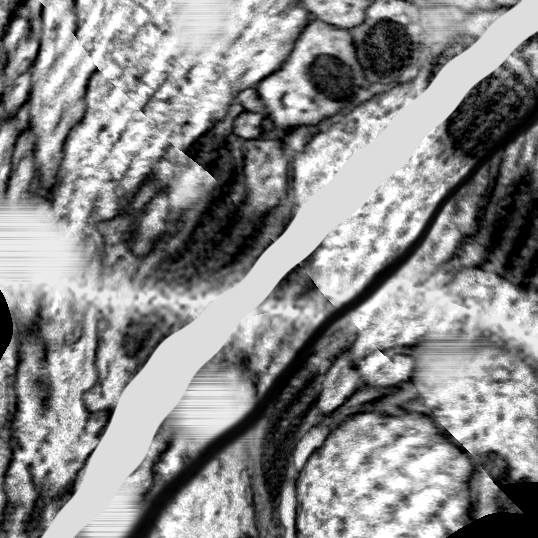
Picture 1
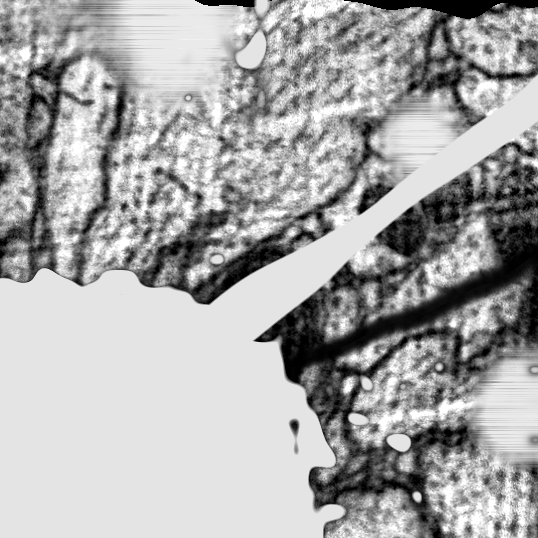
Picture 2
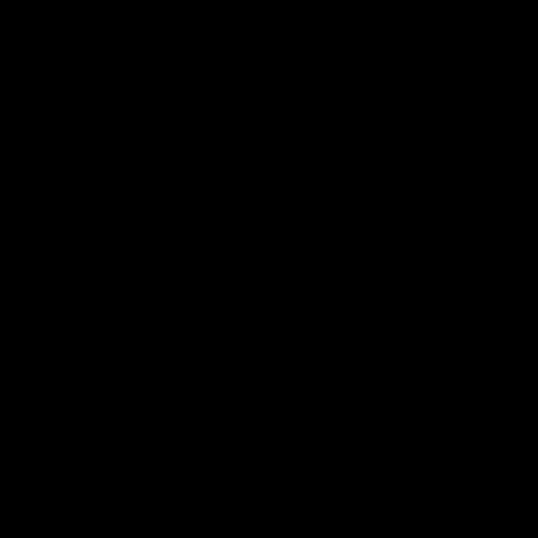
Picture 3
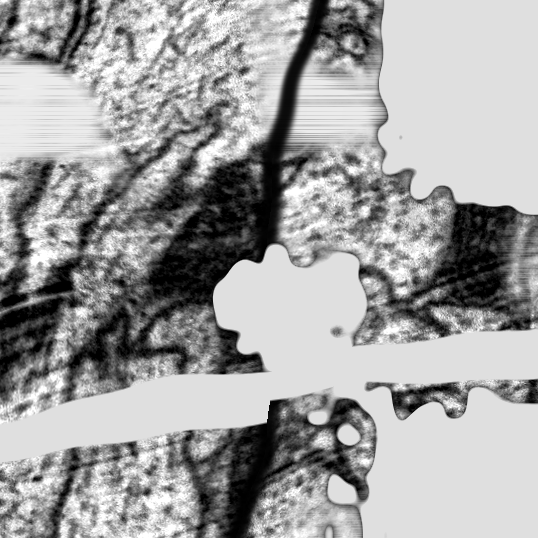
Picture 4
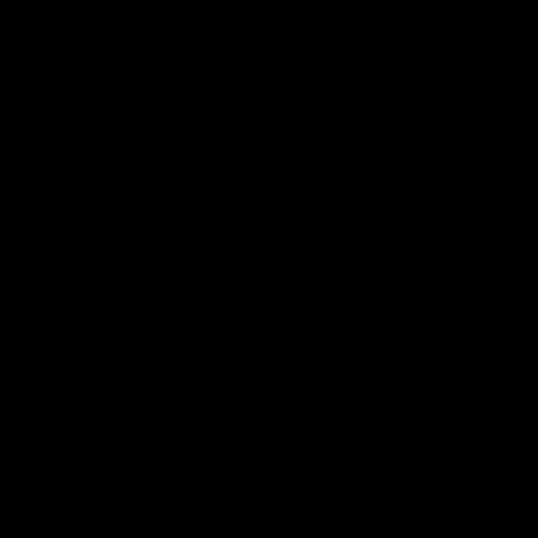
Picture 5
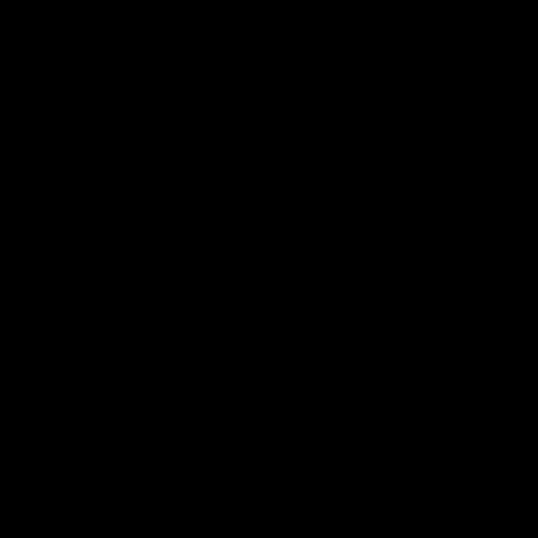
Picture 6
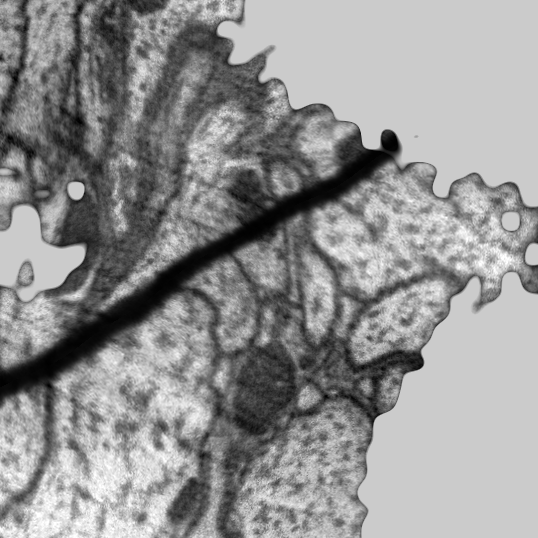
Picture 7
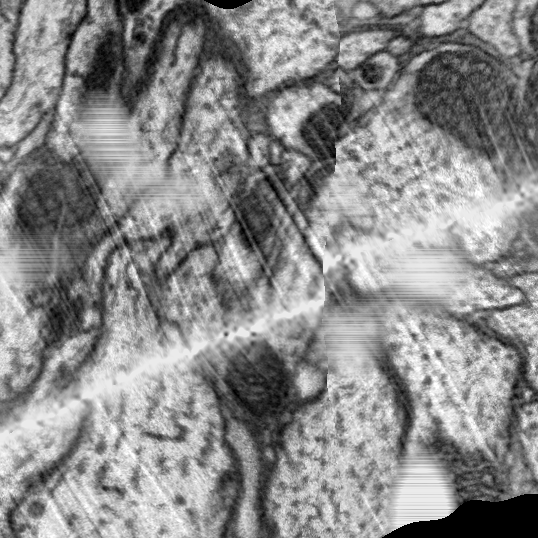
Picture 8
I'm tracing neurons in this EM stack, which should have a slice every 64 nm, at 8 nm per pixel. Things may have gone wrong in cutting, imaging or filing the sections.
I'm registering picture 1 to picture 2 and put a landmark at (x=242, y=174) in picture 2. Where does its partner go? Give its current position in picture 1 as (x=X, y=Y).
(x=176, y=58)

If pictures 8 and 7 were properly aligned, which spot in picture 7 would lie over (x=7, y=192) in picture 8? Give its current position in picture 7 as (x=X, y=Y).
(x=50, y=230)

